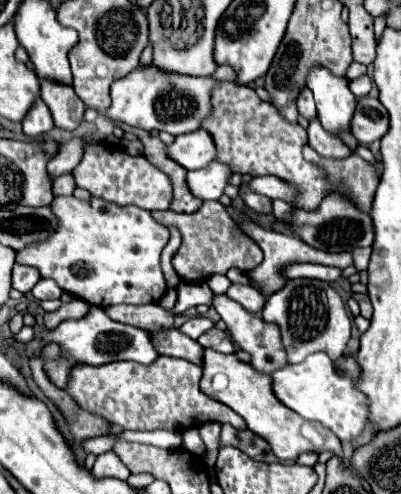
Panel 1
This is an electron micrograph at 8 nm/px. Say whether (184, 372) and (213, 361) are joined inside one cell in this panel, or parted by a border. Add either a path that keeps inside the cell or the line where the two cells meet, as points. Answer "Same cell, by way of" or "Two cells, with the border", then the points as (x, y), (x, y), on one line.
Two cells, with the border (202, 366), (203, 375), (199, 384), (200, 389), (208, 397), (224, 403), (232, 411), (241, 415), (244, 421), (246, 421), (248, 430)

